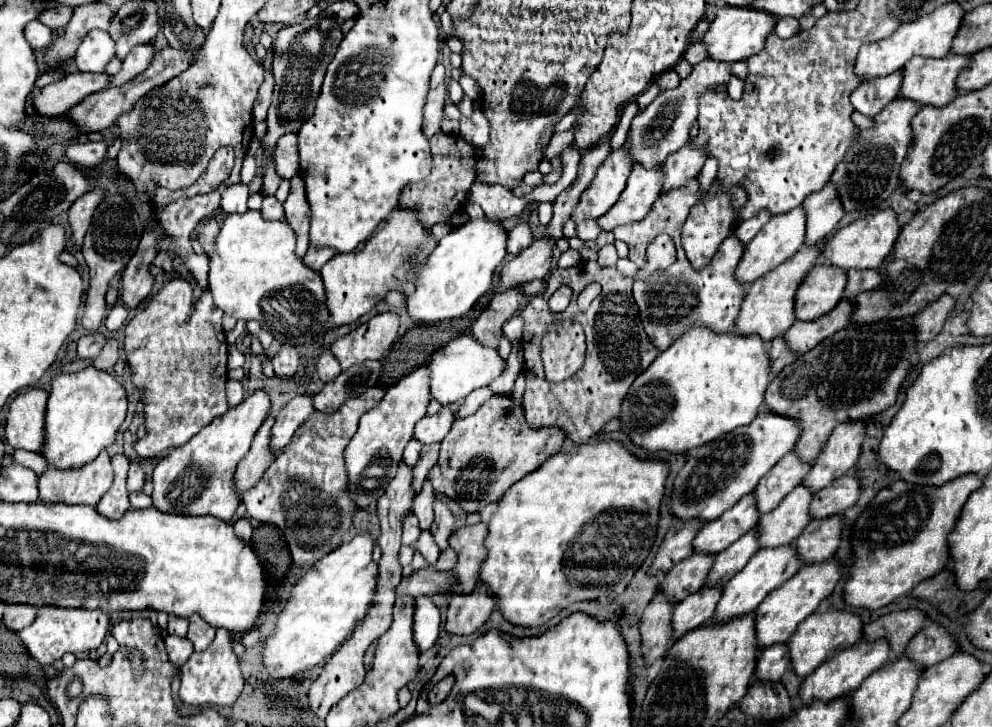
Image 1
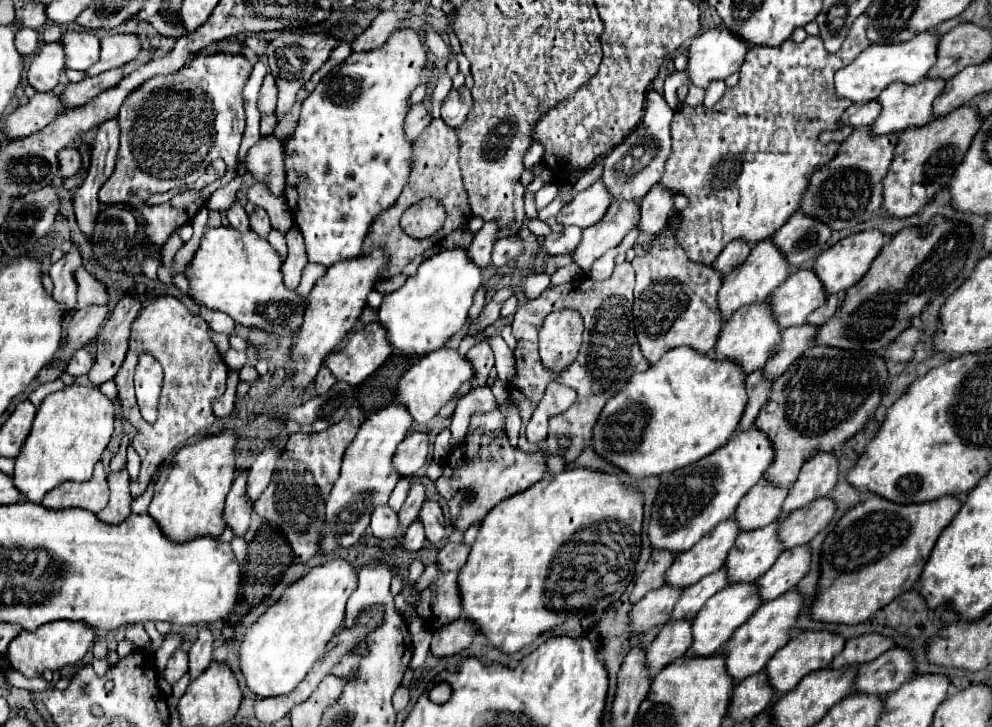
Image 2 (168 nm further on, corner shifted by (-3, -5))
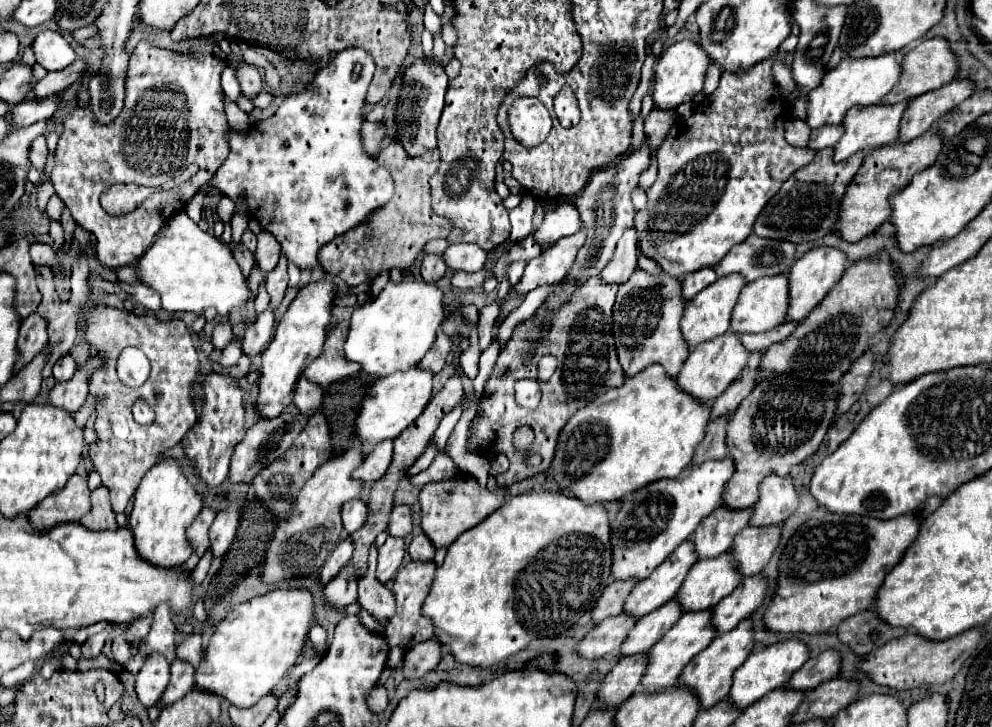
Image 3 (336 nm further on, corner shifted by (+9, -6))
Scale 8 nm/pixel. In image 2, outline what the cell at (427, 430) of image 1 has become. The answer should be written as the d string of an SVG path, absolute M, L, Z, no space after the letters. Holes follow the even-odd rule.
M414 432L398 444L392 462L402 476L414 476L424 468L430 454L430 440L430 432Z

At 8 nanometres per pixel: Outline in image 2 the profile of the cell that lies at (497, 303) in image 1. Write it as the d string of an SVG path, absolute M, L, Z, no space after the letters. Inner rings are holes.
M482 340L480 344L472 346L470 352L466 354L468 360L472 362L472 366L476 368L476 378L474 378L474 388L476 386L484 386L488 376L490 376L490 370L494 368L494 354L492 354L492 348L486 340Z

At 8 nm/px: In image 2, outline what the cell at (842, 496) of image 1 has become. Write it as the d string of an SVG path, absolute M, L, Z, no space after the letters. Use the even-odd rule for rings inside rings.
M828 496L816 498L808 506L788 514L780 526L780 540L786 548L794 548L810 542L822 532L836 514L836 502Z

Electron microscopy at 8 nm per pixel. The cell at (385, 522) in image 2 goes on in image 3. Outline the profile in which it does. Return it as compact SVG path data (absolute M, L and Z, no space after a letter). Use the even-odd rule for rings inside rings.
M350 499L350 503L344 503L344 507L340 509L342 513L342 525L348 533L358 531L364 525L364 517L368 513L366 503L360 499Z

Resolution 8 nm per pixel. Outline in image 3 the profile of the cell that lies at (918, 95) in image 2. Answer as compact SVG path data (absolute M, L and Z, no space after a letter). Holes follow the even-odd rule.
M908 101L904 103L896 103L892 107L888 105L870 105L870 107L852 107L844 119L842 119L842 127L844 127L844 135L840 137L840 141L834 145L834 153L832 159L836 163L848 159L850 155L858 153L858 151L872 151L876 147L884 147L884 145L894 145L898 139L898 125L902 119L902 113L906 109Z

